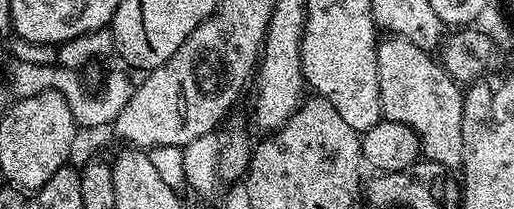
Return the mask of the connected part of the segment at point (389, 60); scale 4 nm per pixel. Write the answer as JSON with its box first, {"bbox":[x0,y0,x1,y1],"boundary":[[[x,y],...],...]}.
{"bbox":[377,36,465,167],"boundary":[[[385,36],[378,41],[377,67],[382,119],[407,124],[417,134],[420,149],[428,161],[460,167],[465,95],[459,83],[430,51],[396,36]]]}

